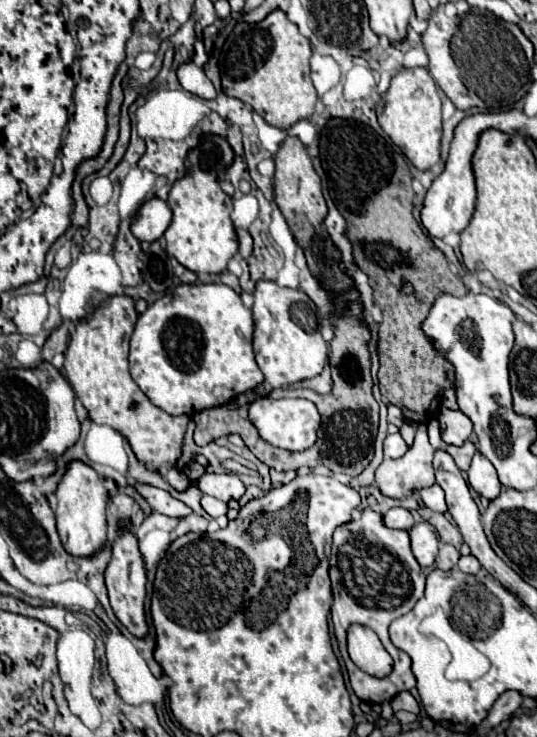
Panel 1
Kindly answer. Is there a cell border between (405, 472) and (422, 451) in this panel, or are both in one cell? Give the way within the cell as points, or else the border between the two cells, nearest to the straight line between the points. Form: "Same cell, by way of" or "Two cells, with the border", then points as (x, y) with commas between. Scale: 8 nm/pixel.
Same cell, by way of (412, 463)

